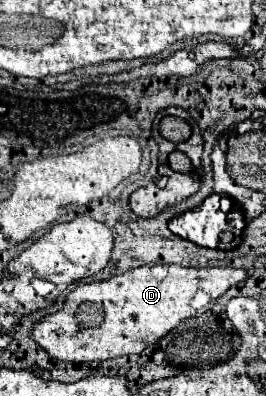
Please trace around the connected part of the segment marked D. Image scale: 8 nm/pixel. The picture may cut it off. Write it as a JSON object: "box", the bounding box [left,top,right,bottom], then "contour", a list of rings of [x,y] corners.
{"box":[32,264,248,362],"contour":[[[176,264],[134,268],[104,282],[80,284],[68,294],[60,312],[34,326],[32,336],[52,358],[66,362],[136,354],[174,330],[178,322],[206,312],[210,302],[248,276],[246,270],[236,268],[182,268]]]}

